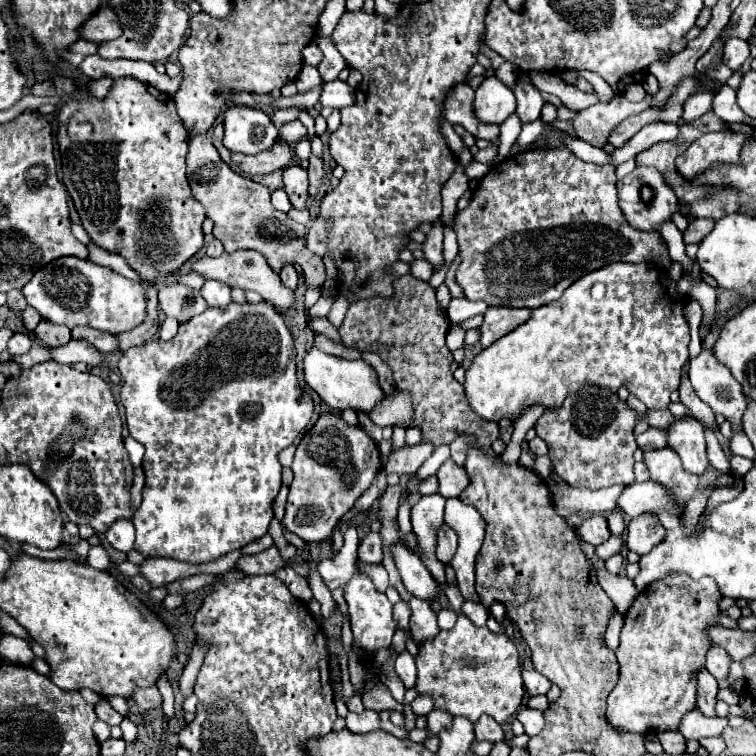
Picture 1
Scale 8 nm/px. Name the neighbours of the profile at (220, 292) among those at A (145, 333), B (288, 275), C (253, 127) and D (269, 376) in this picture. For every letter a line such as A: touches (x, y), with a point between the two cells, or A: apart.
A: apart
B: apart
C: apart
D: touches (221, 307)

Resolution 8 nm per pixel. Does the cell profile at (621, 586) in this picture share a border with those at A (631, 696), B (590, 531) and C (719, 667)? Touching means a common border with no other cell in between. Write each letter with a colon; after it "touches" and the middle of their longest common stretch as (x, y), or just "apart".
A: touches (632, 603)
B: touches (585, 541)
C: apart

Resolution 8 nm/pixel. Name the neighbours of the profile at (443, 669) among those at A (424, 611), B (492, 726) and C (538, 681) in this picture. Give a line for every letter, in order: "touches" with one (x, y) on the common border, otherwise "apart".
A: touches (429, 639)
B: touches (490, 716)
C: touches (523, 682)

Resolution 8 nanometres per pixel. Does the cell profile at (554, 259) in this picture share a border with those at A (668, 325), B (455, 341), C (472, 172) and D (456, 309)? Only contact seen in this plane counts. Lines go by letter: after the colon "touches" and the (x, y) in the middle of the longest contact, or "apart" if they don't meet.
A: touches (592, 271)
B: apart
C: touches (486, 173)
D: touches (477, 300)

